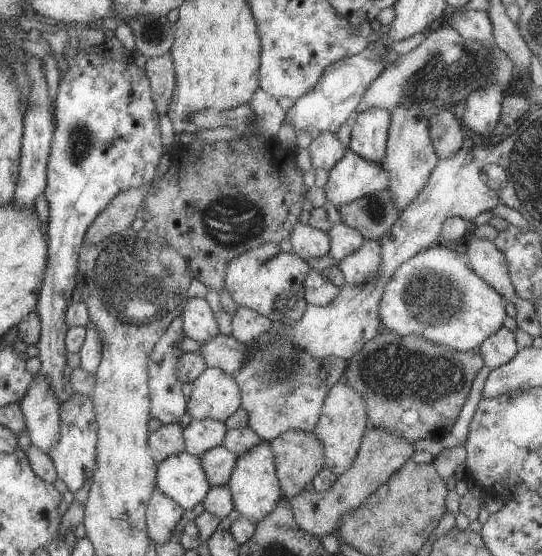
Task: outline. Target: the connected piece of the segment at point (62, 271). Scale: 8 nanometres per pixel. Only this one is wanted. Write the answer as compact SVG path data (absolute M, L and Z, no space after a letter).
M91 47L79 50L72 56L63 56L67 69L59 74L60 80L53 101L53 120L56 123L45 170L46 184L42 191L49 212L46 227L47 261L35 306L40 321L39 339L35 347L41 362L39 371L47 378L60 403L69 397L62 390L62 368L66 358L64 354L67 352L64 337L68 327L65 323L65 312L71 303L72 290L75 288L78 253L85 232L96 215L100 214L120 191L132 187L148 187L156 177L156 165L164 154L162 136L158 128L159 114L151 97L145 70L134 65L132 58L128 63L104 58L98 49Z

